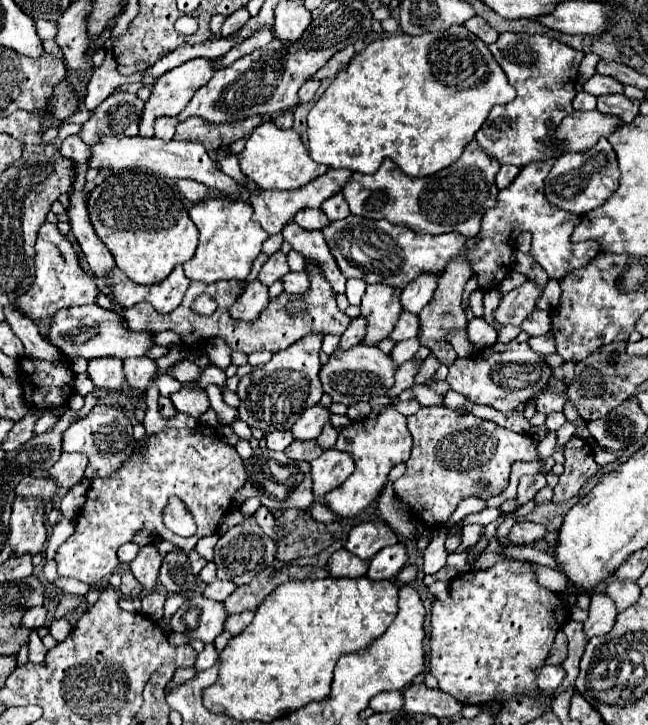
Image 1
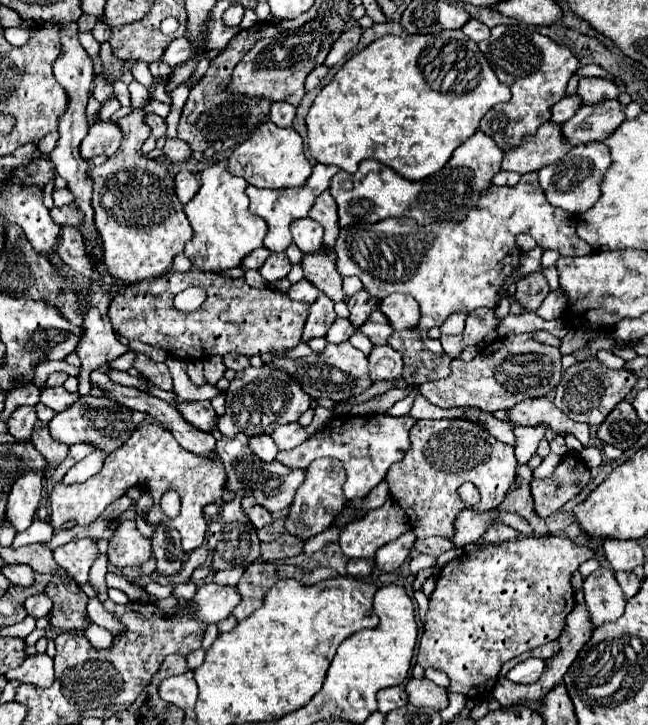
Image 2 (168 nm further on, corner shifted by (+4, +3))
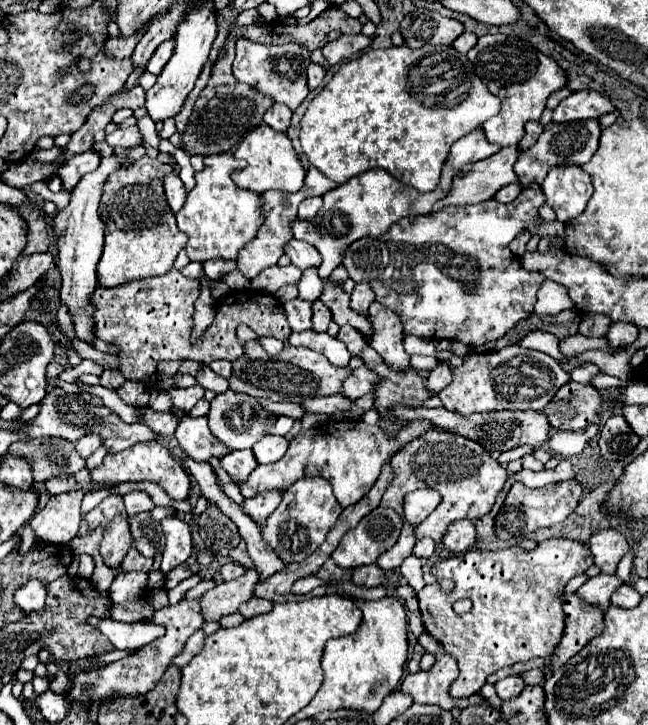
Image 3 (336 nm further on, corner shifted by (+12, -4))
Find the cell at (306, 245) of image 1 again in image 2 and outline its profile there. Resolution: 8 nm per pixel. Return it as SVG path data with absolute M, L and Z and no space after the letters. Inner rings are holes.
M320 249L314 255L304 255L302 259L304 277L312 281L324 295L328 295L334 303L346 301L346 293L342 289L342 275L336 271L336 255Z

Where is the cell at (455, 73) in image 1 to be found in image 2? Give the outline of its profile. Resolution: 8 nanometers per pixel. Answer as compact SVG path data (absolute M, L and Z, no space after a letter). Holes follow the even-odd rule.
M460 29L436 35L386 35L352 55L318 93L306 117L308 149L318 163L336 165L348 173L354 173L364 159L376 159L404 179L420 181L438 173L454 149L474 135L482 115L508 99L508 87L498 81L478 45Z

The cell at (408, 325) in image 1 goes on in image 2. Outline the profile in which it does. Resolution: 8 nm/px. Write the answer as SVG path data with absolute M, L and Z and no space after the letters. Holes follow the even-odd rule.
M372 311L372 315L364 321L364 327L360 327L360 333L368 335L368 339L374 345L384 345L388 341L388 337L392 335L392 327L388 323L388 319L380 313L380 311Z

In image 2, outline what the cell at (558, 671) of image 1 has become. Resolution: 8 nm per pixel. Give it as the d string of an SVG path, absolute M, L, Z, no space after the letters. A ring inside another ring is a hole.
M526 659L526 661L518 663L516 667L512 667L506 677L512 683L518 683L518 685L530 685L530 683L538 681L542 671L544 671L544 661L542 659Z

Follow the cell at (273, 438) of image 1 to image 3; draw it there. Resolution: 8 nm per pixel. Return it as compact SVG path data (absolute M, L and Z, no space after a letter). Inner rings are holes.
M232 450L220 460L220 464L232 476L234 482L244 482L250 472L258 466L252 450Z

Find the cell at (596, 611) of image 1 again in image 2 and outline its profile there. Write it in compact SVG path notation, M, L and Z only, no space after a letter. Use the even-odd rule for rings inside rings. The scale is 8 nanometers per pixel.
M598 567L584 579L584 599L596 627L606 621L616 621L624 613L624 595L610 567Z

